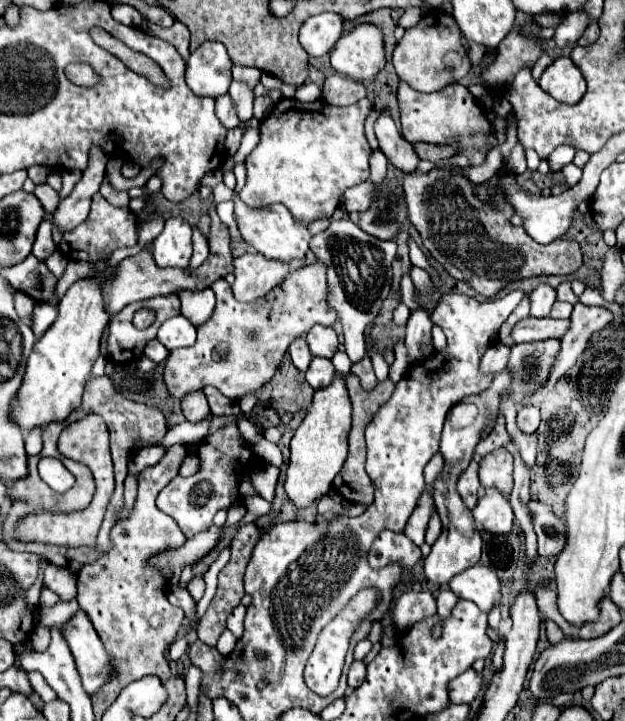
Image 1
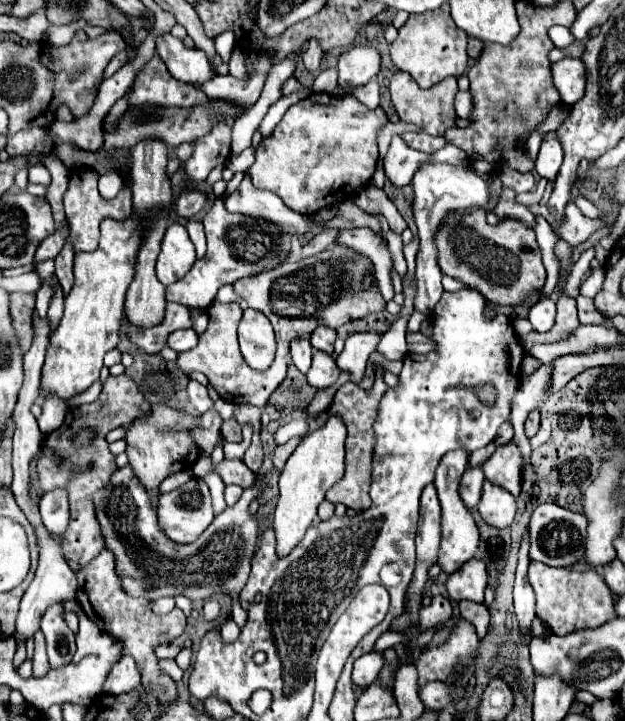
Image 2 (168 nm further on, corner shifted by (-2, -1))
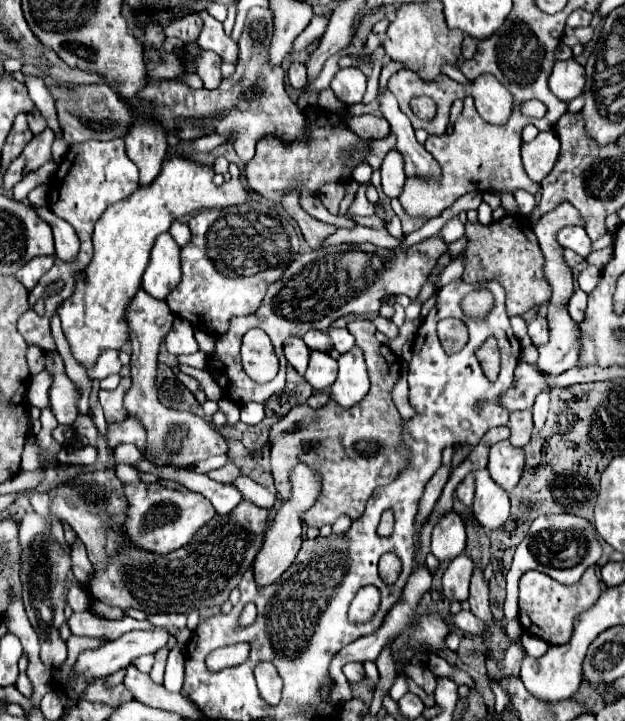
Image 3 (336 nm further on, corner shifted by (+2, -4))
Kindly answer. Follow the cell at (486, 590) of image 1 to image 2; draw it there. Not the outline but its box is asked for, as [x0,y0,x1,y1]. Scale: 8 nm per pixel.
[447,559,487,601]

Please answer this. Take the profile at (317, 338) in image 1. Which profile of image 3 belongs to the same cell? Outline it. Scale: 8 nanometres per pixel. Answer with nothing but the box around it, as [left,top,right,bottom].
[303,330,333,352]

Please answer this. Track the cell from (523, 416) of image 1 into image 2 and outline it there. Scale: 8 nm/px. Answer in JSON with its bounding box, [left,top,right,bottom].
[525,409,539,439]

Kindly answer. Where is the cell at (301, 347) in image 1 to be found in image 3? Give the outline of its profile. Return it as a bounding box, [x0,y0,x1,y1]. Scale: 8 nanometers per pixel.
[283,336,309,374]

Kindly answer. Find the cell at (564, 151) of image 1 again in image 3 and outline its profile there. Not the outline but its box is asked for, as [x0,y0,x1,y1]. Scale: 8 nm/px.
[521,130,561,182]

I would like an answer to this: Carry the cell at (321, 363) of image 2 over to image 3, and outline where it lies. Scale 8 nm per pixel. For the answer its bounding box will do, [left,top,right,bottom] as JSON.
[305,352,337,390]

